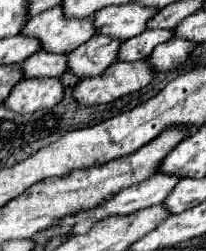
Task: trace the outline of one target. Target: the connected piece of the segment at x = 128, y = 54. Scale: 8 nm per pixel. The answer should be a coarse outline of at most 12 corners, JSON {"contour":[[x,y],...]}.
{"contour":[[168,29],[144,31],[120,45],[118,61],[140,61],[172,39]]}

